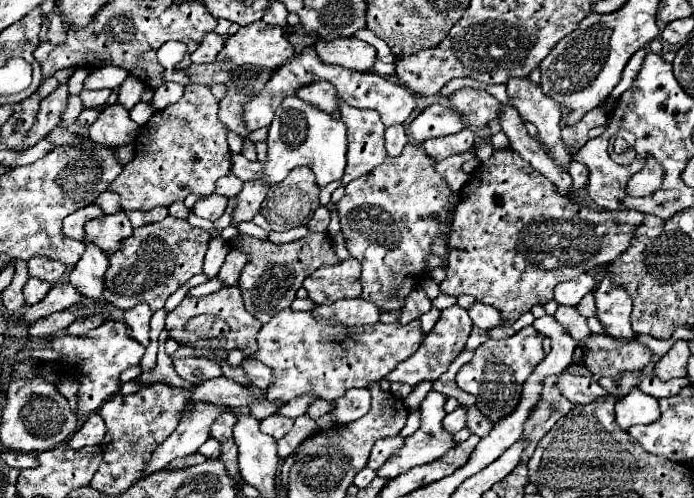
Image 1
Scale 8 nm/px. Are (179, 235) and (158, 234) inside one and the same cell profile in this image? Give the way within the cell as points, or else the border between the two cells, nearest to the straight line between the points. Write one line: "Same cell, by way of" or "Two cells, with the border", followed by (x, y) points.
Same cell, by way of (169, 237)

